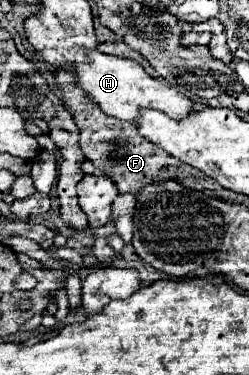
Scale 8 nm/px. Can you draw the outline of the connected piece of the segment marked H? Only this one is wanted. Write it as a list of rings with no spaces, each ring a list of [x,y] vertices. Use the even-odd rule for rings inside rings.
[[[90,51],[88,53],[90,61],[88,63],[78,63],[74,65],[74,75],[78,77],[80,87],[100,105],[100,109],[106,111],[106,115],[112,115],[122,121],[136,121],[140,109],[158,109],[170,115],[172,119],[182,119],[194,113],[196,103],[190,101],[186,95],[178,93],[166,83],[156,81],[150,77],[144,67],[132,59],[122,59],[114,55],[104,55],[100,51]]]

